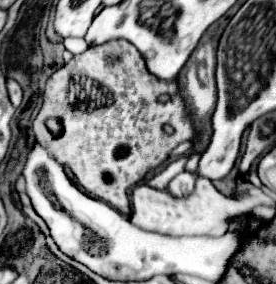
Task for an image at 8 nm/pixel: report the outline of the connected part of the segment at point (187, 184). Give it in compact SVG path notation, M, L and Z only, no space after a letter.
M187 171L179 173L175 179L171 179L171 183L167 185L167 189L175 195L175 197L187 197L191 191L193 191L193 185L195 185L195 177Z

